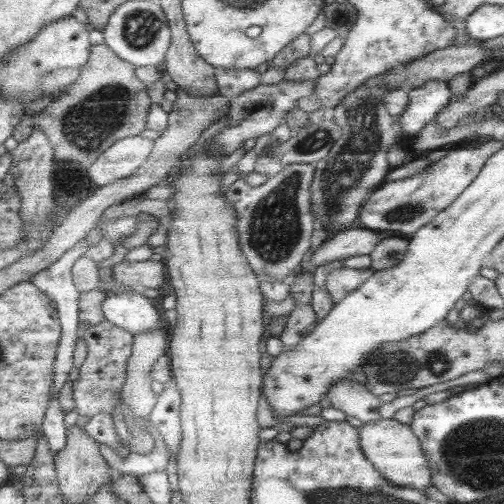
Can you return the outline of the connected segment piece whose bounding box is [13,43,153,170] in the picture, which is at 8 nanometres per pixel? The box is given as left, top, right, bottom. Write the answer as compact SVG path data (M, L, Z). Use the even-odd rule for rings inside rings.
M104 43L91 45L91 54L80 68L80 76L40 114L25 115L14 129L13 137L22 143L35 133L43 133L52 144L56 161L78 163L88 169L118 140L140 135L145 130L153 102L145 85L135 73L136 67L122 60Z

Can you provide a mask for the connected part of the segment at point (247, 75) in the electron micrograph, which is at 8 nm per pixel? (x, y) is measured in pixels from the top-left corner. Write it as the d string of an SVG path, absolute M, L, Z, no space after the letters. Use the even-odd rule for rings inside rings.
M215 68L214 78L221 94L226 100L240 96L244 91L259 85L260 73L255 68Z

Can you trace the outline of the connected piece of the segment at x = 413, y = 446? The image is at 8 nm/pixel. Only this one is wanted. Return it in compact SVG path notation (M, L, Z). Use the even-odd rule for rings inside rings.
M394 419L377 420L359 428L359 439L362 452L389 483L401 487L418 489L420 492L433 485L430 463L422 450L419 438L408 424Z

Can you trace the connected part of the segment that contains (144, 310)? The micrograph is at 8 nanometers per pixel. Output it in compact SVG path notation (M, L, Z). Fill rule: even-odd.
M139 289L106 295L101 311L108 322L133 335L168 326L167 321L160 317L156 302Z

